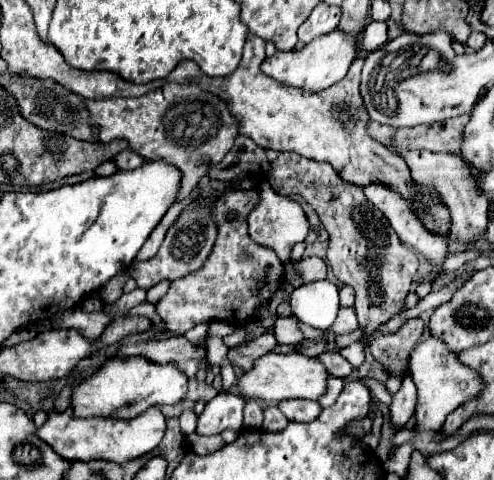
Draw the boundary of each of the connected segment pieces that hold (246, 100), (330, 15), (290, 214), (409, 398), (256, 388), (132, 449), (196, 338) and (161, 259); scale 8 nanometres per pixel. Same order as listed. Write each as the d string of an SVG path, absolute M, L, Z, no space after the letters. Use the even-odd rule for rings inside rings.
M249 34L245 42L245 52L239 68L227 78L209 78L205 76L197 64L181 62L171 72L171 82L197 82L207 92L221 96L225 102L231 102L229 110L237 116L241 124L241 134L249 136L257 146L265 150L277 152L295 152L299 156L327 162L335 168L335 172L349 184L367 186L367 184L385 184L405 198L413 212L417 212L421 224L433 232L447 236L451 230L451 216L445 204L433 202L431 194L425 190L417 190L413 186L413 178L409 174L409 166L397 154L391 154L383 144L373 140L367 134L369 114L365 110L359 82L363 58L355 58L347 76L337 84L321 90L307 92L301 88L293 88L275 80L267 80L261 72L261 62L265 60L265 40ZM427 208L427 212L423 212Z
M317 4L311 12L311 16L299 26L297 36L303 44L307 44L309 40L321 36L321 34L329 34L331 30L337 28L339 24L339 16L341 16L341 8L339 6L329 6L329 4Z
M265 182L259 184L259 190L261 190L261 202L255 206L251 216L247 218L247 222L249 222L249 236L257 244L273 248L283 262L289 262L291 248L297 242L303 242L307 238L307 234L309 234L309 222L305 218L305 212L303 212L303 208L295 200L291 200L287 196L281 196L281 194L275 194L269 188L269 184L265 184Z
M407 374L403 378L401 390L395 394L393 402L389 404L389 420L395 430L401 430L407 426L407 422L413 416L413 404L417 400L417 388L413 388L413 380Z
M299 352L265 354L259 360L255 360L249 372L245 372L245 376L239 382L239 390L245 398L259 398L271 404L281 400L291 400L291 398L317 400L327 392L327 378L329 378L329 372L319 358L309 358Z
M157 406L147 408L143 414L131 420L117 420L115 418L75 418L71 408L65 412L51 410L47 422L37 428L37 436L47 442L61 458L65 460L111 460L111 462L129 462L139 456L149 454L155 450L165 432L165 418Z
M204 322L198 324L192 330L187 331L184 336L193 344L198 346L200 342L205 338L207 329L209 328L211 322Z
M193 202L181 212L179 220L175 220L175 224L167 230L167 236L165 236L159 252L147 262L133 264L129 268L129 274L137 282L137 288L143 288L143 290L149 290L151 286L155 286L161 280L169 280L169 282L179 280L179 278L203 268L207 256L211 254L215 238L217 238L217 226L211 220L211 206L197 208L197 204Z

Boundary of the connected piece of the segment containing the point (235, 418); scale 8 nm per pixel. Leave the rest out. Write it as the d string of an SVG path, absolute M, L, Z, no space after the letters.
M221 392L213 400L205 404L205 410L199 414L197 420L197 434L213 436L221 434L223 430L241 430L243 428L243 408L245 398L231 392Z

